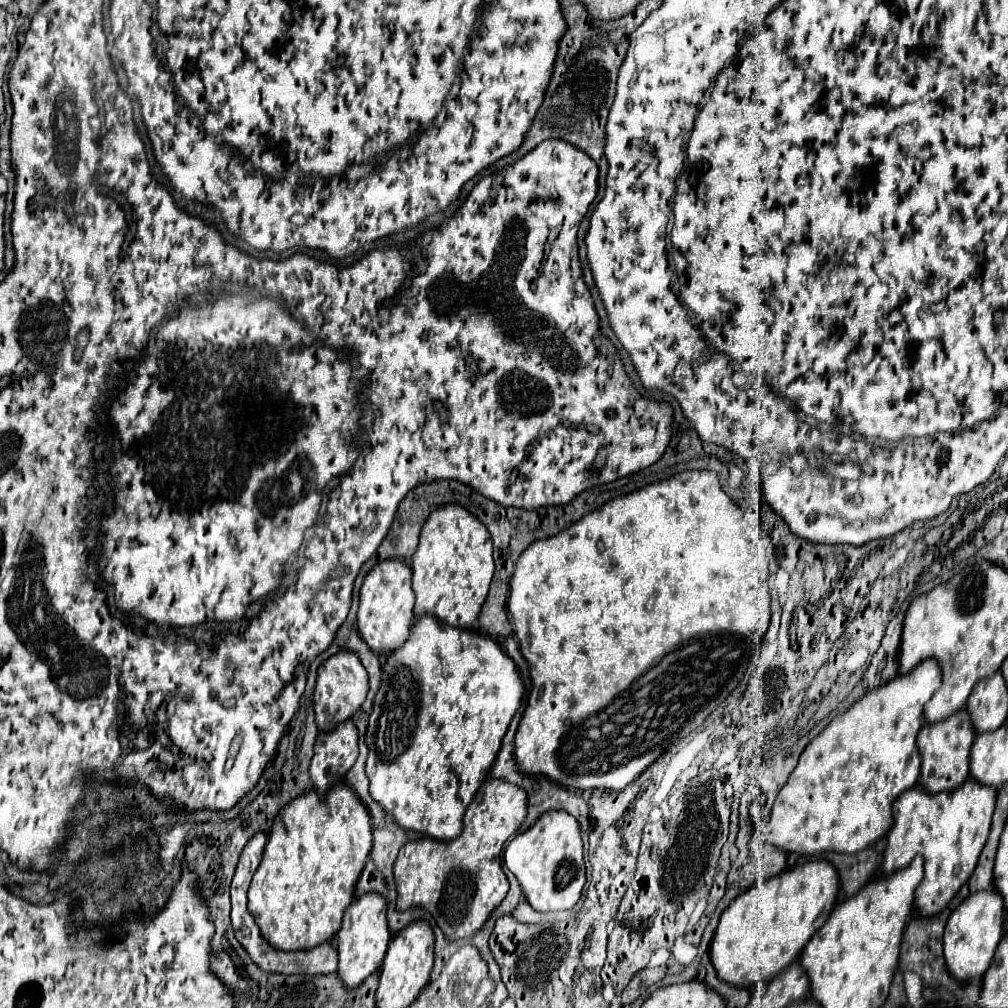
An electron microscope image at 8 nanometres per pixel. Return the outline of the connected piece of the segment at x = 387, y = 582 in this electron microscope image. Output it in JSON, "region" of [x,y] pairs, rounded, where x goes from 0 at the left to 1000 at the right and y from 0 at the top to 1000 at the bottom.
{"region":[[[396,554],[372,560],[368,567],[362,571],[356,587],[358,599],[354,605],[354,623],[358,633],[366,639],[370,647],[390,647],[406,633],[412,599],[408,573],[410,573],[408,563]]]}

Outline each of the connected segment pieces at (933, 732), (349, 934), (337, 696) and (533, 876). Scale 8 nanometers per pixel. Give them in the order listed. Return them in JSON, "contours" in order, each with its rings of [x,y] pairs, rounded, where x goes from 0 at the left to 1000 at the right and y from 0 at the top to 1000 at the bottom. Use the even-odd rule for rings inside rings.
{"contours":[[[[951,704],[939,714],[918,718],[910,730],[910,740],[914,746],[914,780],[924,786],[947,784],[961,772],[961,746],[967,734],[967,722],[959,704]]],[[[364,885],[348,895],[340,909],[338,923],[334,925],[334,944],[336,944],[336,958],[334,966],[344,980],[356,978],[366,966],[376,962],[384,938],[388,933],[388,923],[384,917],[384,893],[376,889],[376,885]]],[[[338,645],[332,651],[324,653],[314,665],[314,681],[313,681],[313,688],[311,688],[311,700],[313,700],[316,724],[324,726],[332,718],[348,712],[358,702],[358,698],[362,696],[364,685],[366,685],[364,667],[362,667],[360,659],[356,659],[356,653],[352,651],[352,647]],[[324,708],[330,710],[326,716],[324,716]]],[[[541,806],[527,821],[513,827],[501,841],[501,859],[513,869],[523,895],[533,905],[564,903],[580,877],[578,835],[574,815],[563,806]]]]}

